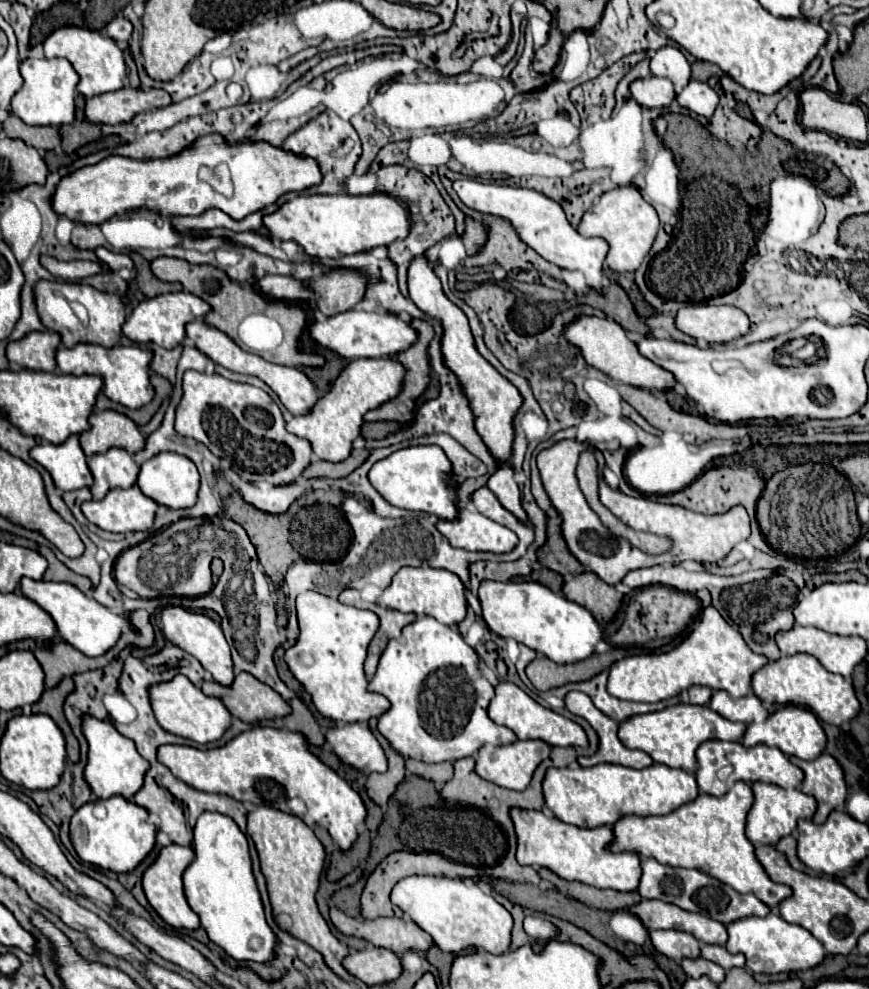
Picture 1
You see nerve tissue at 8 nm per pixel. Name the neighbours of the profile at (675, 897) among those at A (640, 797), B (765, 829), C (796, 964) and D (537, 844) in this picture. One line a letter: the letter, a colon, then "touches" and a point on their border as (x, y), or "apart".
A: apart
B: apart
C: touches (749, 916)
D: touches (640, 876)

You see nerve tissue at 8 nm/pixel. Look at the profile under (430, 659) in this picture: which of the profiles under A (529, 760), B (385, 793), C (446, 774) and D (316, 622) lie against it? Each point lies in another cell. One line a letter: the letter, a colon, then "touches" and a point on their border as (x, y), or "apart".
A: touches (496, 745)
B: touches (390, 744)
C: touches (429, 762)
D: touches (383, 696)

